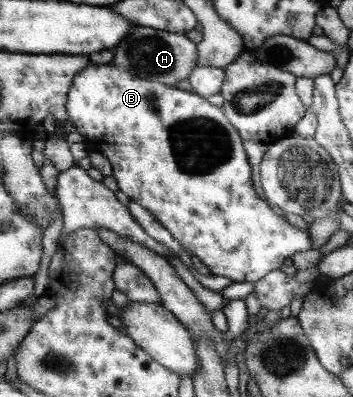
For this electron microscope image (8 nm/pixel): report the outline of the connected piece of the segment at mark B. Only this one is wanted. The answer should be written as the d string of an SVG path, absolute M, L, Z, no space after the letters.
M88 64L73 78L72 87L69 88L67 104L65 110L68 111L68 128L74 129L78 135L81 135L82 142L87 148L87 152L100 153L111 164L111 175L117 183L118 191L126 195L129 202L135 202L144 207L181 245L184 250L191 253L207 267L213 276L221 275L227 277L232 282L241 283L241 281L259 281L262 277L268 275L274 269L277 269L285 257L291 258L293 253L317 249L318 242L312 241L308 229L297 229L287 220L283 221L279 215L275 215L265 201L261 201L251 185L251 167L245 157L245 151L241 147L241 137L232 127L228 119L224 117L224 111L219 106L213 106L204 101L204 98L186 92L175 86L168 86L162 82L147 81L131 74L128 70L120 69L119 66L109 64Z

